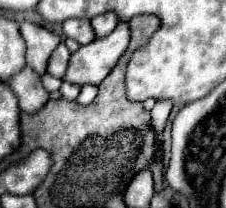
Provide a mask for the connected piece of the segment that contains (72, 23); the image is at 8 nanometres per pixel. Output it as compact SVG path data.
M66 19L62 23L62 27L64 27L64 35L76 39L80 45L92 43L96 39L96 35L94 35L92 25L90 25L88 19Z

